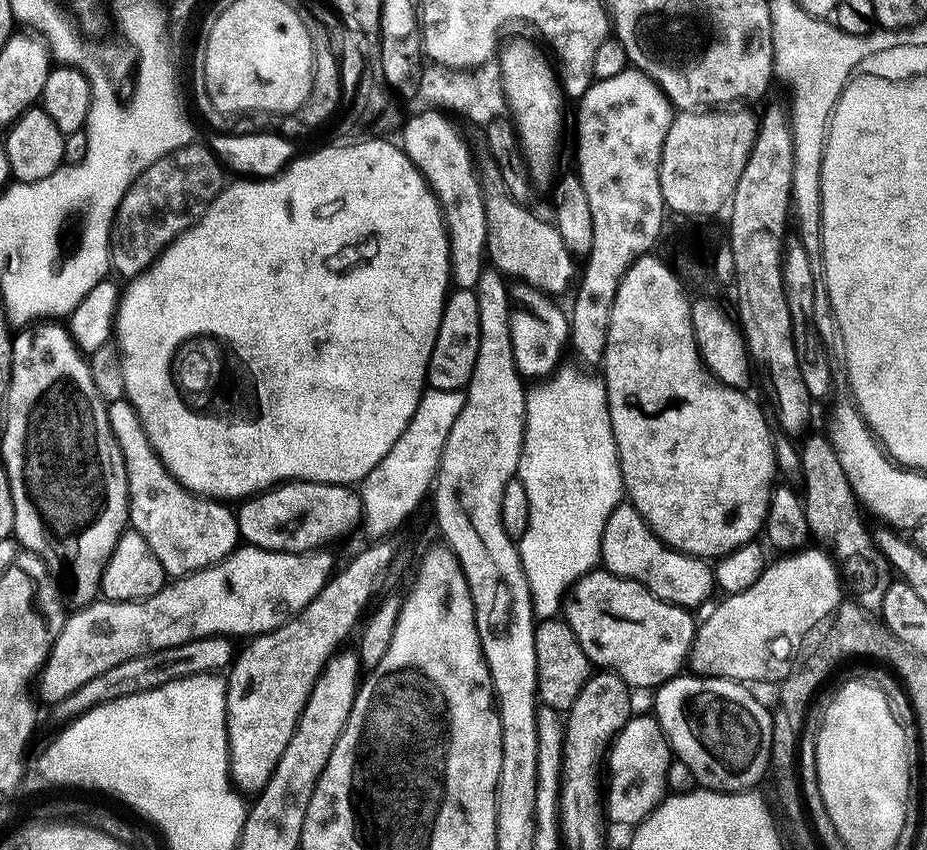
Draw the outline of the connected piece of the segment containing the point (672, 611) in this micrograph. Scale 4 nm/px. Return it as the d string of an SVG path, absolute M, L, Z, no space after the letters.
M607 570L587 572L568 589L562 601L562 618L570 630L574 630L589 661L597 669L616 672L633 689L655 690L673 676L681 675L688 653L692 651L692 639L696 637L698 627L697 621L692 621L692 616L689 609L668 604L650 594L650 590L646 590L637 580L627 580Z

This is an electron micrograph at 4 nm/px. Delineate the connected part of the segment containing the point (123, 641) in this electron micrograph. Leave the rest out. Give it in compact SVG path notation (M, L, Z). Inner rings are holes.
M251 546L237 547L226 559L211 564L189 576L177 576L165 583L158 594L145 600L105 600L97 598L84 608L75 609L65 619L61 632L57 636L49 656L38 675L40 682L39 699L45 700L48 706L74 694L80 686L86 685L92 678L113 669L118 663L151 651L167 647L182 646L194 639L205 639L208 636L225 636L237 638L255 638L263 632L273 632L292 616L298 615L310 601L323 590L333 575L331 551L315 552L271 552L265 548Z

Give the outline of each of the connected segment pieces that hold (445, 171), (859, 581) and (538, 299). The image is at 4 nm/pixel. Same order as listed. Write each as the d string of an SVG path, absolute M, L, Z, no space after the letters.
M428 108L412 117L400 138L404 152L423 174L435 193L444 216L448 236L448 264L451 283L457 288L475 289L486 264L485 207L482 206L480 179L471 147L468 148L453 124L441 111Z
M827 435L811 436L803 441L805 444L800 448L800 461L804 471L802 499L811 539L825 540L828 543L826 548L836 565L836 571L840 573L843 591L847 595L849 592L852 595L849 597L870 614L879 613L882 598L886 598L890 583L889 562L876 545L875 535L871 531L868 533L868 528L860 517L862 505L857 500L841 463L838 462L834 446Z
M513 281L509 285L509 299L517 305L529 306L540 317L528 310L515 309L510 322L511 342L514 345L515 365L521 377L538 380L552 374L561 363L562 350L570 338L570 320L567 313L555 306L551 295L540 292L525 281Z

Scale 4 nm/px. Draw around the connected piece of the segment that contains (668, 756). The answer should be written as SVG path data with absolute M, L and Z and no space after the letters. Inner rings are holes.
M633 715L628 721L626 735L621 734L616 737L610 749L610 764L612 760L612 785L606 788L606 816L609 821L616 824L629 824L635 826L642 819L642 812L636 808L628 808L628 776L636 780L641 776L642 779L648 780L652 788L663 789L666 784L665 777L668 774L668 767L674 759L673 753L668 746L668 740L664 732L658 726L654 726L654 720L651 715L639 716ZM628 736L628 740L627 737ZM628 748L632 752L640 752L641 764L632 760L628 764ZM629 768L629 772L628 772ZM640 768L640 772L639 772Z

